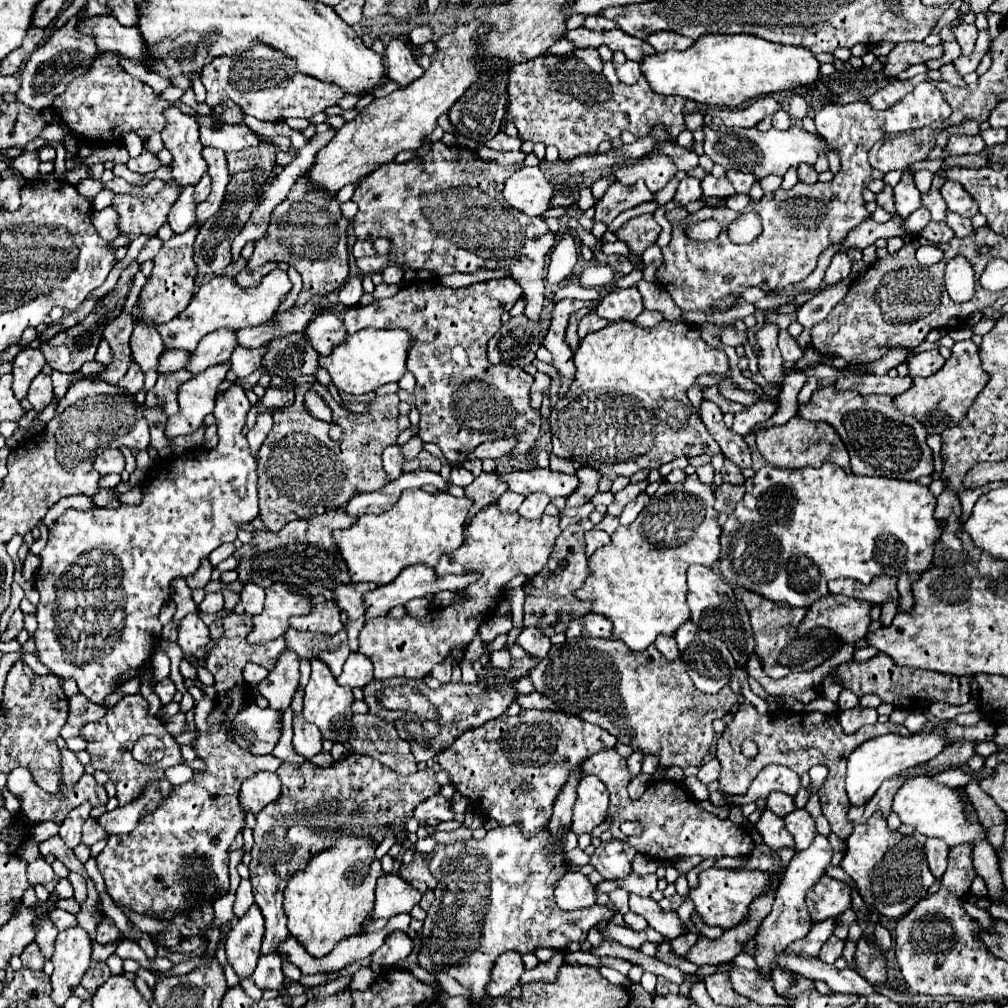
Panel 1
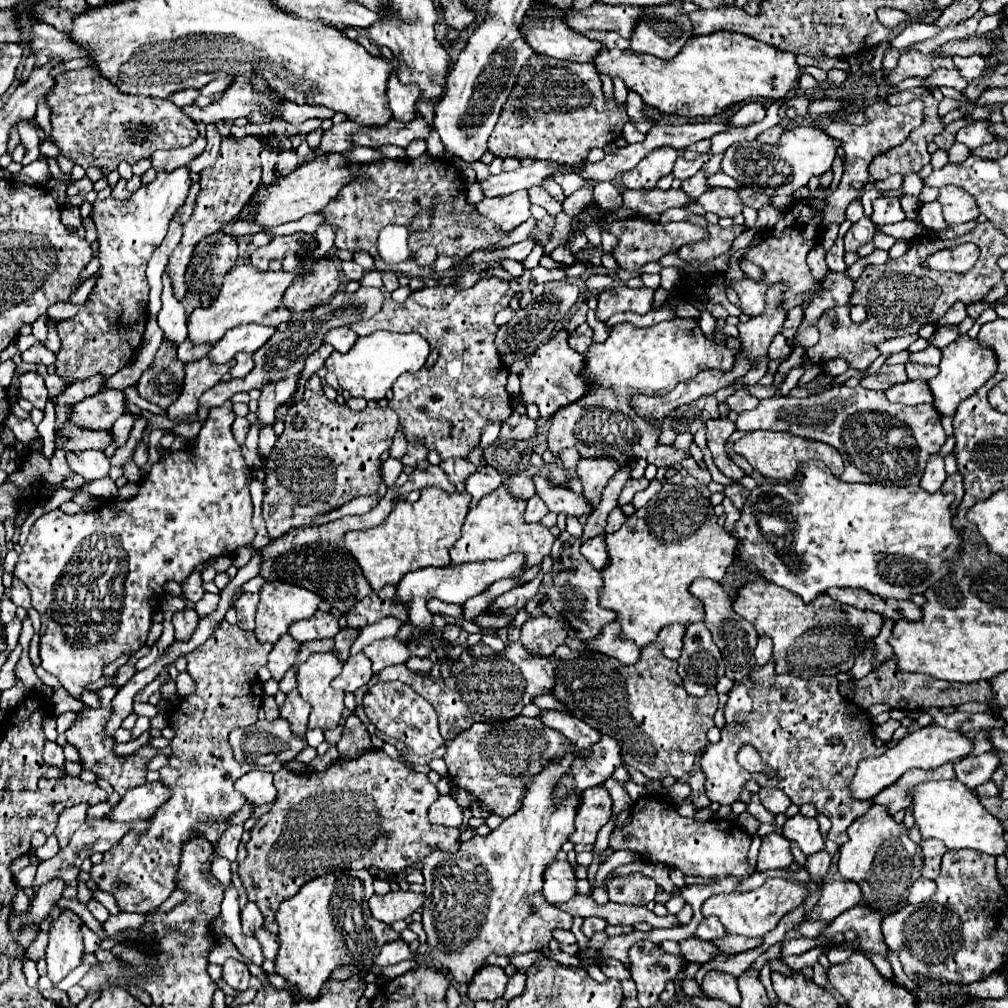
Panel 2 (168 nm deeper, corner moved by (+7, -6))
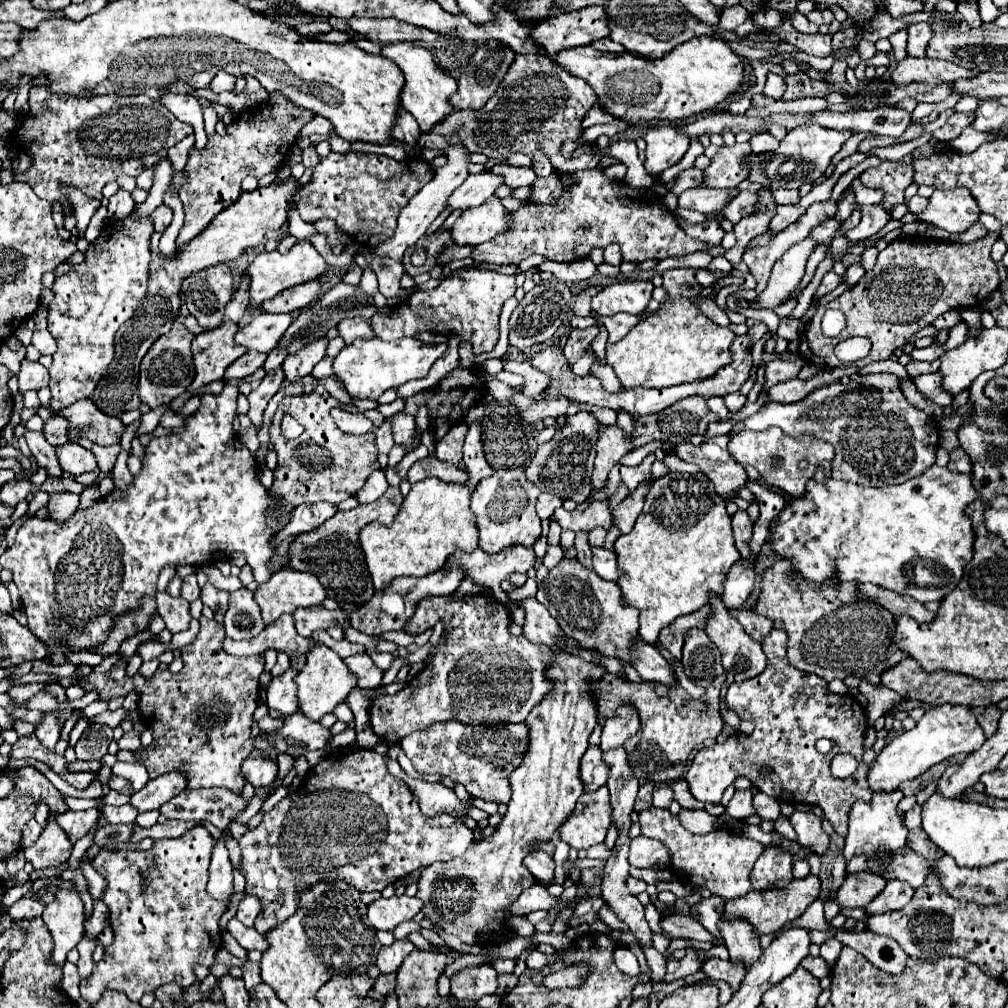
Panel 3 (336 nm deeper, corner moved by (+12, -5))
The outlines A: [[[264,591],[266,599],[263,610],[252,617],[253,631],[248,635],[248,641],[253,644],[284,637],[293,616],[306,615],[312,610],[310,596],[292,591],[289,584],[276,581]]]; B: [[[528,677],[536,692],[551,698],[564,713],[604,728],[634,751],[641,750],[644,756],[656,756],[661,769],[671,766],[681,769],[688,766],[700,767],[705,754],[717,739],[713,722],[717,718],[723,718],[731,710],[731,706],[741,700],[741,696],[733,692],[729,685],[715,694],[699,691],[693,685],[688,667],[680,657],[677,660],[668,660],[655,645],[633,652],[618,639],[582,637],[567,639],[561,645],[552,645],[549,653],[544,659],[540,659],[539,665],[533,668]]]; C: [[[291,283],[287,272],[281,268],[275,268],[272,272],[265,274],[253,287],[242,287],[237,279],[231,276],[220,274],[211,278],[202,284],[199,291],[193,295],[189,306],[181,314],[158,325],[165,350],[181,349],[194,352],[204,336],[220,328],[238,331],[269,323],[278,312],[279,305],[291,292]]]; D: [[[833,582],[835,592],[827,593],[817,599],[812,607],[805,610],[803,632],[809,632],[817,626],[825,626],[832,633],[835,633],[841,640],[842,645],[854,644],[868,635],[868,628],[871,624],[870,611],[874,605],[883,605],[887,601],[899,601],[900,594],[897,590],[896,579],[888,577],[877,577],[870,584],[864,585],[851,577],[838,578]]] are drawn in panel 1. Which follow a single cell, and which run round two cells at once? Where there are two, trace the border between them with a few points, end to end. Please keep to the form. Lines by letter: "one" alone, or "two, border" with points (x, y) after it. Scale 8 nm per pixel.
A: one
B: one
C: one
D: two, border (829, 593), (846, 595), (874, 604)

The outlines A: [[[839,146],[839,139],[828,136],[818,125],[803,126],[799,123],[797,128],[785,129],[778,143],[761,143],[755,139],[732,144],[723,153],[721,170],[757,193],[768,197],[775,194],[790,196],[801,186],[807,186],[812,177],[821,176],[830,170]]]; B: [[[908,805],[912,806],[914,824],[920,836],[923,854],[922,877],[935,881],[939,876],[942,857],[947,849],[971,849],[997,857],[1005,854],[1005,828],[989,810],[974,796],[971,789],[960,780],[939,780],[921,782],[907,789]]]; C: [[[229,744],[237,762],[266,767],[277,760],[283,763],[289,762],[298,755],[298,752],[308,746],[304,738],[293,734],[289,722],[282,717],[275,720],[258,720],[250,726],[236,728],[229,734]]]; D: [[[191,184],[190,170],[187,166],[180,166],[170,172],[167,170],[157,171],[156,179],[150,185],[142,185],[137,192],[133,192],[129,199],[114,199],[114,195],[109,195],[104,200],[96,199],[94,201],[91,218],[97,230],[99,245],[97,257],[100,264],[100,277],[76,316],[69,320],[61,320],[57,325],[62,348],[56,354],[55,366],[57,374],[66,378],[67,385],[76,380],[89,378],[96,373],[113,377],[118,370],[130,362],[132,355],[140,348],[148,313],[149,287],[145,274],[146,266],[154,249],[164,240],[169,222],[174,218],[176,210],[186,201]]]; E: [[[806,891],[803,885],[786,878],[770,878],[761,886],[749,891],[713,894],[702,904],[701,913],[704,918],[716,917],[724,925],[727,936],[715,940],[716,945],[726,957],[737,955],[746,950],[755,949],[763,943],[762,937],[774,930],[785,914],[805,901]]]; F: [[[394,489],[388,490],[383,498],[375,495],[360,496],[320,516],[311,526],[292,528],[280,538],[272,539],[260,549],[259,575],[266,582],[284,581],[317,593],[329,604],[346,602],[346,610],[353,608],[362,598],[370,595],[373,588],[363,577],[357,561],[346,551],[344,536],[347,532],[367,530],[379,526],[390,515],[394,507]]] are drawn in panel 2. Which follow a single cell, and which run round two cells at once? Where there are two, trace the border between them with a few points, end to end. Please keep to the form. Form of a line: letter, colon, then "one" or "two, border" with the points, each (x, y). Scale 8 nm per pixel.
A: one
B: two, border (923, 839), (938, 839), (947, 848)
C: one
D: one
E: two, border (727, 934), (754, 936), (761, 939)
F: two, border (381, 498), (367, 512), (347, 514), (332, 521), (312, 525)

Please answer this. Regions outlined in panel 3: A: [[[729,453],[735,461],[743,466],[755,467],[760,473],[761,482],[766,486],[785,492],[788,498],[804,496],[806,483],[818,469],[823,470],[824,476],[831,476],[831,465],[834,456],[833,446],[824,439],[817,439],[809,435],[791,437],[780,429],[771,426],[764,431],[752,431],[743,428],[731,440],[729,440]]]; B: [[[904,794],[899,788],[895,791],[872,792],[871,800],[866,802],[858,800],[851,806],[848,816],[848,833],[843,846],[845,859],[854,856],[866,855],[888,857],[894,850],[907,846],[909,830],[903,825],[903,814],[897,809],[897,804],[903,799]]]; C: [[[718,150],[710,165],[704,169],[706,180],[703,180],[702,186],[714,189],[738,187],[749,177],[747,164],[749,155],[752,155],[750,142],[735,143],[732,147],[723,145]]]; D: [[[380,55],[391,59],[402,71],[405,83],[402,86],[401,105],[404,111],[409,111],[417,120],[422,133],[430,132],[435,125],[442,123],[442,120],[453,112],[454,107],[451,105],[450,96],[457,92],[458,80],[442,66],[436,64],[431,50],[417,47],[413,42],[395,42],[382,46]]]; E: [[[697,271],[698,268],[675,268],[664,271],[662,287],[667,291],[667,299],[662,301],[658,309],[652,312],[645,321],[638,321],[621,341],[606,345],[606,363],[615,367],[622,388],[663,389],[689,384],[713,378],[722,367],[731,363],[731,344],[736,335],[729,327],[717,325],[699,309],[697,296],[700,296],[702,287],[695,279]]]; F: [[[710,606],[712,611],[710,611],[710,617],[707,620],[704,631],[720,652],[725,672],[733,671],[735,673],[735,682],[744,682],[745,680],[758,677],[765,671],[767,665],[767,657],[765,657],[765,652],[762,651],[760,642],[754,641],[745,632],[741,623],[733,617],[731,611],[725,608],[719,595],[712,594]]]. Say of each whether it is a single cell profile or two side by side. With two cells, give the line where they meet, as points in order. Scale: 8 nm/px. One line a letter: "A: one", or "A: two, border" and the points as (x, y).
A: one
B: one
C: one
D: one
E: one
F: one

